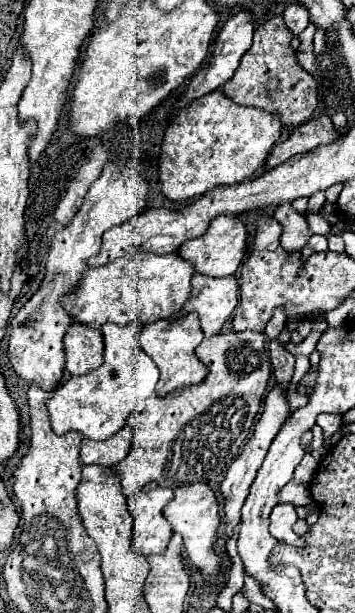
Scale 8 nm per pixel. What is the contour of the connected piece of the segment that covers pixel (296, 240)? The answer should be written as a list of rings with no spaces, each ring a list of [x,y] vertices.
[[[280,204],[280,206],[276,208],[274,218],[276,218],[278,222],[280,222],[280,214],[282,214],[282,226],[284,226],[282,246],[284,246],[286,250],[300,250],[300,248],[309,241],[310,236],[312,236],[304,214],[296,212],[290,204]]]

